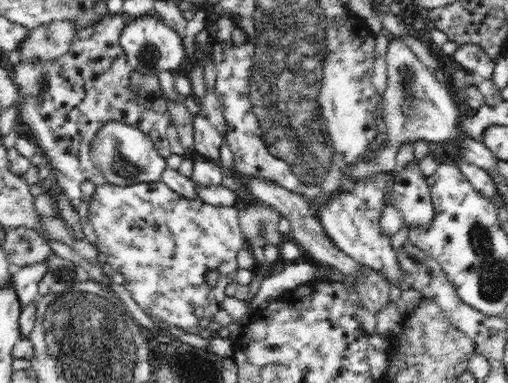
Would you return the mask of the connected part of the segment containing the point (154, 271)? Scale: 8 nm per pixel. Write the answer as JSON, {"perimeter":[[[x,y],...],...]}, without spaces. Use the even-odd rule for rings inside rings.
{"perimeter":[[[161,180],[127,187],[107,182],[95,188],[87,217],[96,233],[103,264],[121,279],[124,288],[152,319],[158,333],[169,334],[172,328],[190,334],[206,334],[211,330],[213,316],[227,297],[226,286],[234,281],[239,269],[238,252],[247,248],[238,220],[238,209],[183,197],[170,190]],[[210,268],[216,268],[219,272],[219,280],[214,288],[210,288],[204,279],[206,270]]]}

